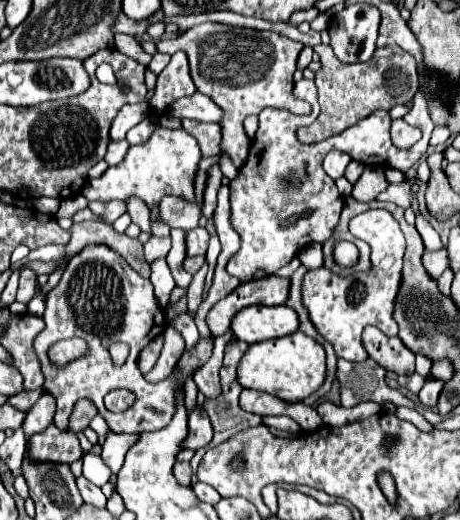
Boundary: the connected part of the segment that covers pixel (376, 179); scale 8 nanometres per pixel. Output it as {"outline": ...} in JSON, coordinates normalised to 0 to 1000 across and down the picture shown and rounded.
{"outline":[[[796,319],[783,346],[770,354],[765,377],[783,388],[800,388],[813,385],[839,362],[843,362],[843,346],[835,338],[835,327],[826,319]]]}

